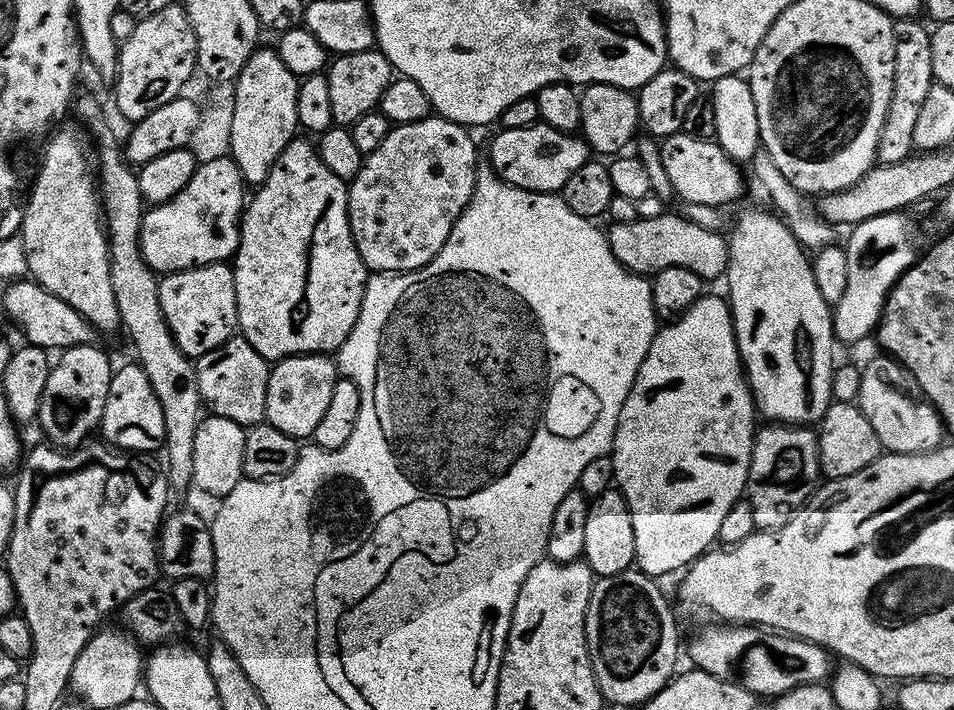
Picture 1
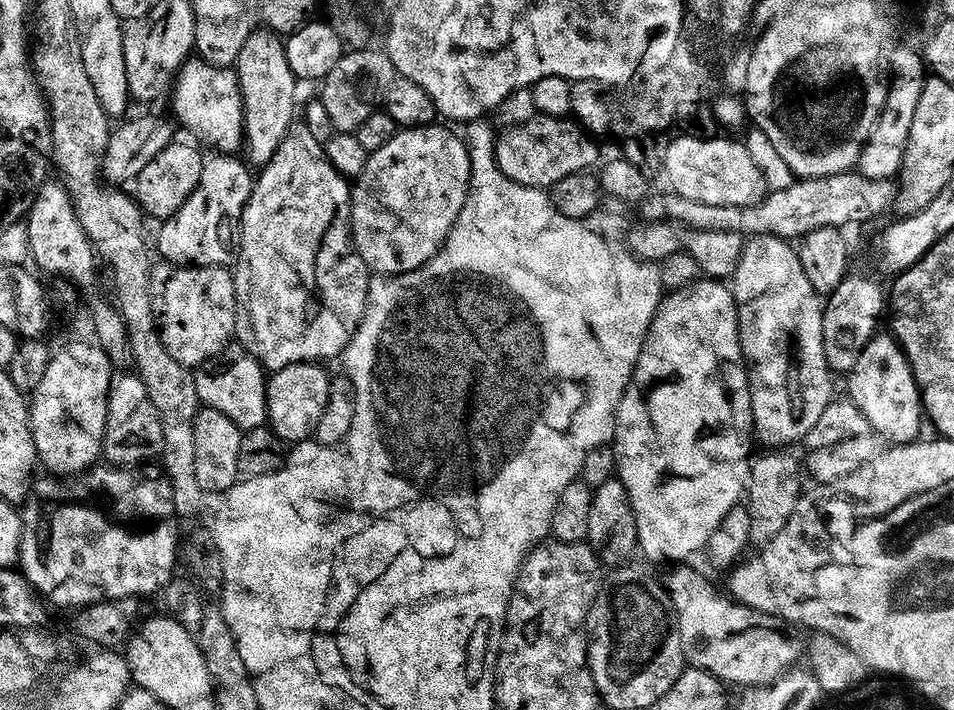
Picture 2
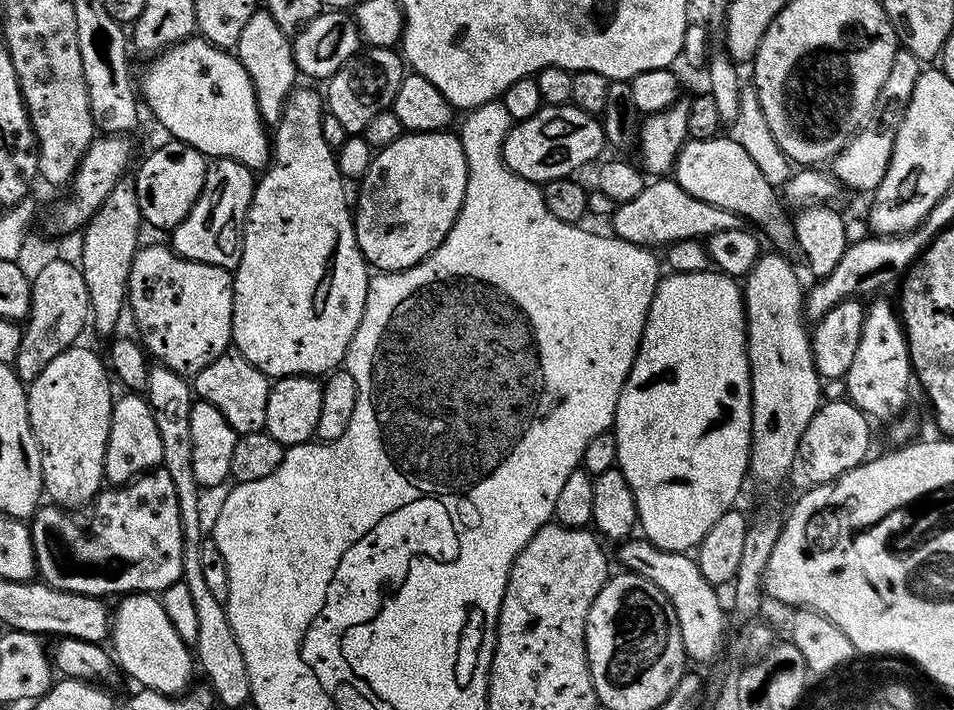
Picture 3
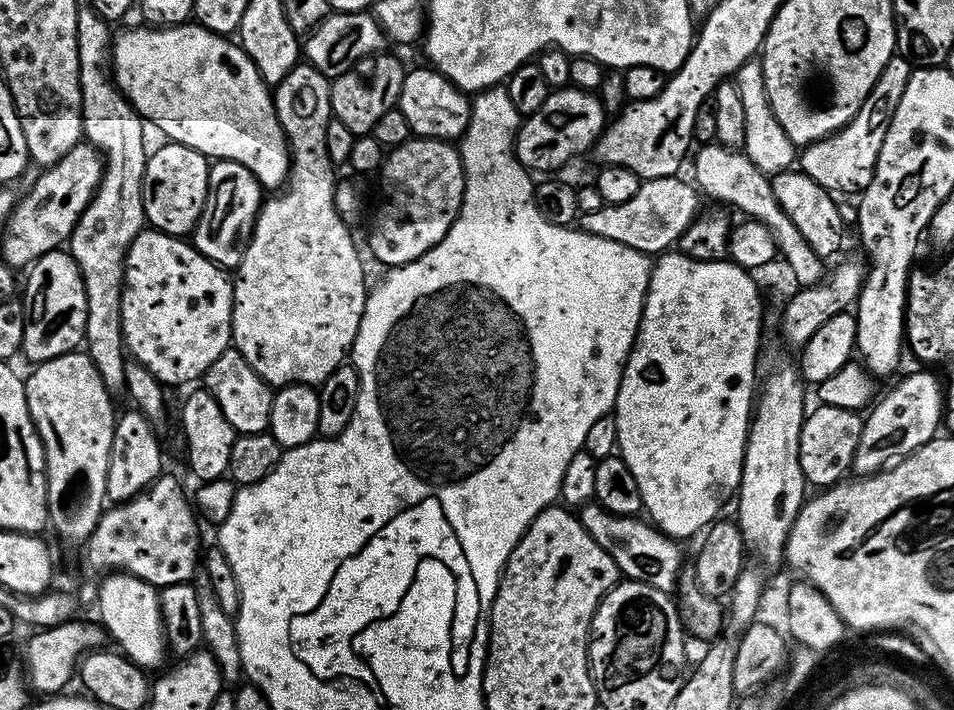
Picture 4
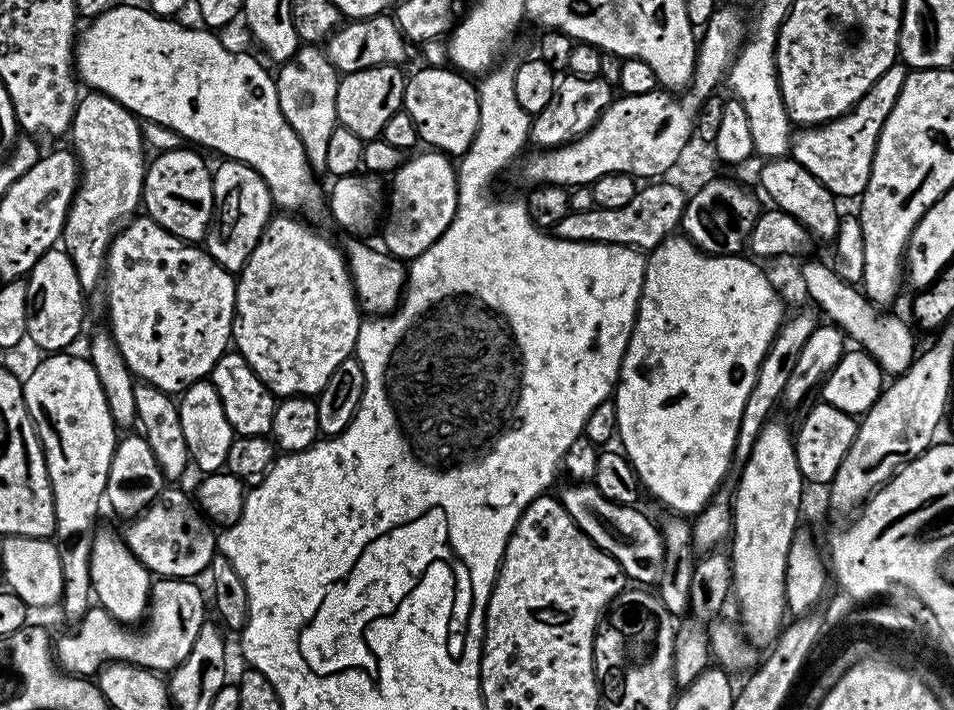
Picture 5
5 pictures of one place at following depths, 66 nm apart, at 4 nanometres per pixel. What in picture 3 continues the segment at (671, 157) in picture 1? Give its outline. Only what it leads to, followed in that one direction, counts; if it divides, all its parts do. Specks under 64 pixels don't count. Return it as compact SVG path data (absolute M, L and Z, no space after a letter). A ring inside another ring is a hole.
M721 134L713 140L688 140L676 159L674 178L686 194L694 194L694 198L702 198L702 202L710 202L710 206L730 210L745 221L753 220L757 224L755 227L772 239L777 253L791 253L796 248L796 226L784 213L785 205L777 189L766 182L762 170L754 166L750 154L742 150L740 143L734 138L728 137L727 140L726 136Z

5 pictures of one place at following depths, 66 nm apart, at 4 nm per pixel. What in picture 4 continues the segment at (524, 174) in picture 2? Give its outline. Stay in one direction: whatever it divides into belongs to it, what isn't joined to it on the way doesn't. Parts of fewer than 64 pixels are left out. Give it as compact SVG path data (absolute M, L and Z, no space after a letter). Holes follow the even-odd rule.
M565 86L549 91L546 102L538 110L523 117L516 132L516 161L533 173L552 174L555 168L571 162L575 156L591 149L606 127L606 109L599 95L586 88Z

